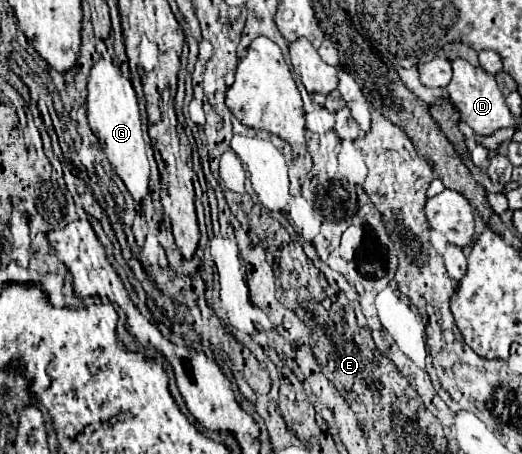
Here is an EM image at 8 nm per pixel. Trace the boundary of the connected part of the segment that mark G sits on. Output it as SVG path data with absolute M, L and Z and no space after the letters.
M102 59L92 67L92 75L88 79L88 123L92 133L98 137L114 173L124 181L134 201L140 203L148 195L150 179L150 167L142 139L142 121L132 83L112 61Z

